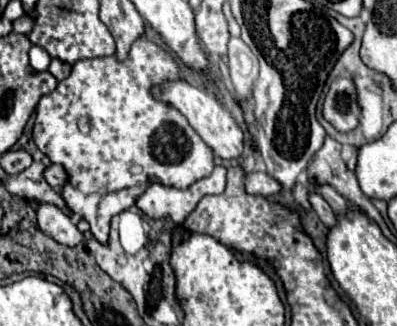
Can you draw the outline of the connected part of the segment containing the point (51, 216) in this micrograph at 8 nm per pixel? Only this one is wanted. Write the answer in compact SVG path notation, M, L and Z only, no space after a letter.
M38 205L38 227L44 235L52 237L58 243L64 243L68 247L86 247L84 235L76 229L70 217L54 205Z

